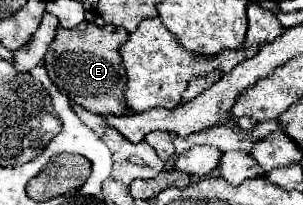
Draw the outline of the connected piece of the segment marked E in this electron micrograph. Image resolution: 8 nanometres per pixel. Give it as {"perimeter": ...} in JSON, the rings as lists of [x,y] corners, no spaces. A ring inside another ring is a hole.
{"perimeter":[[[82,22],[70,30],[58,28],[52,44],[44,56],[44,68],[50,80],[58,86],[62,94],[66,94],[72,102],[94,114],[114,114],[122,116],[128,112],[124,104],[124,88],[126,88],[126,72],[122,66],[122,56],[118,52],[120,44],[128,38],[124,28],[116,26],[96,26],[94,22]]]}

